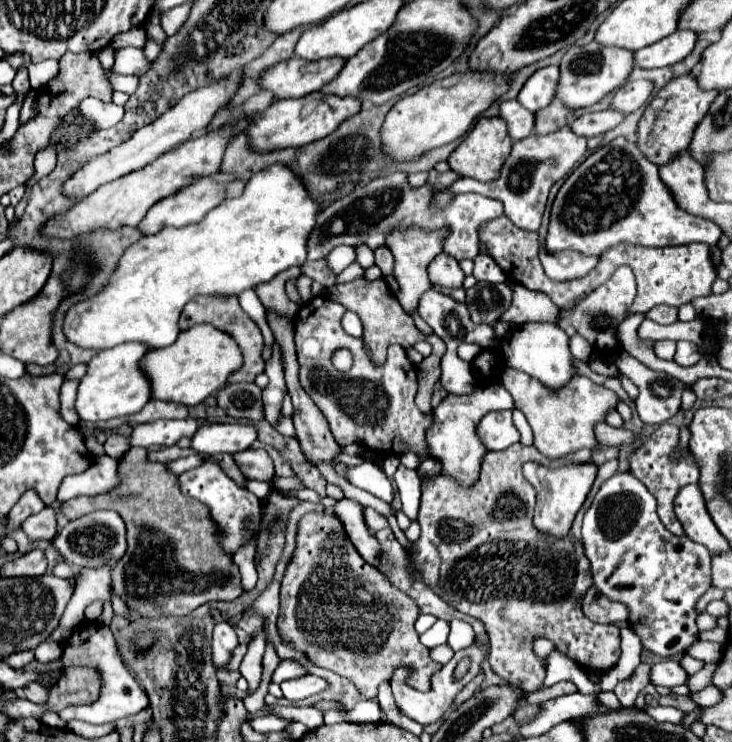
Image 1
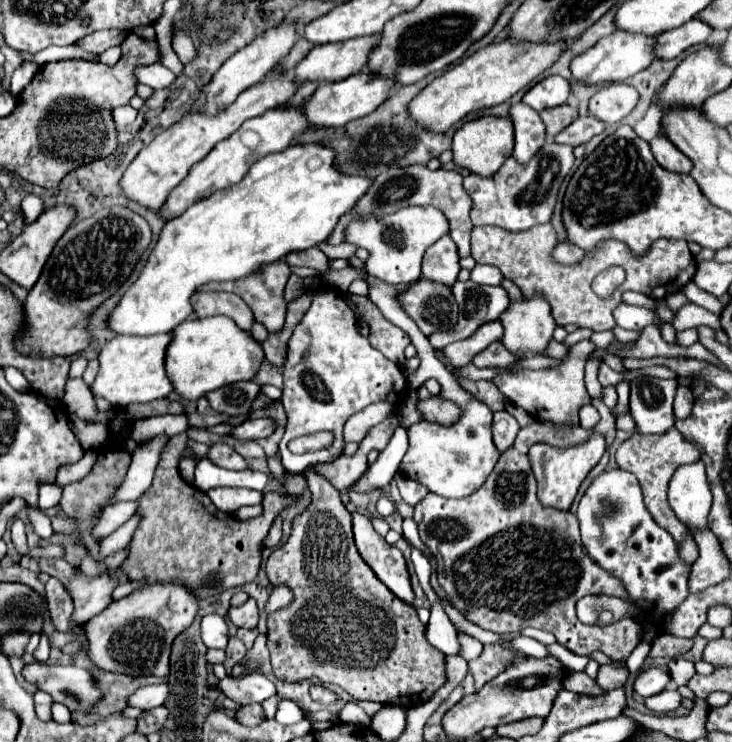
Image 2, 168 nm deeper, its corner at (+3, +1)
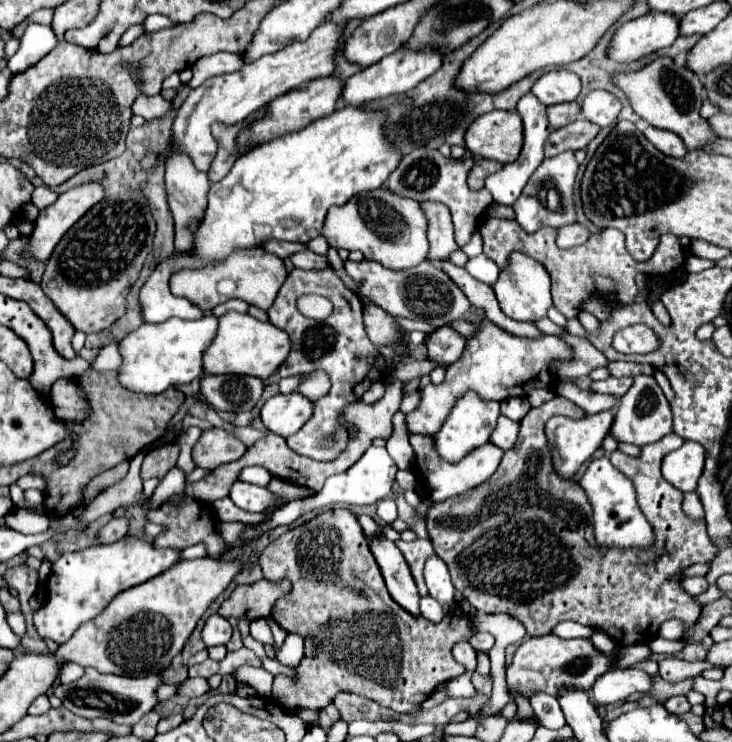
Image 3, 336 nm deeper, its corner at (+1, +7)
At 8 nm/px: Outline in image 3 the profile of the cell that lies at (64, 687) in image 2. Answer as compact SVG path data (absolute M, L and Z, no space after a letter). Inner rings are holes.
M86 668L84 676L70 684L64 686L60 684L54 694L62 700L62 704L84 718L110 718L112 722L118 724L128 724L134 726L142 714L150 712L154 706L158 706L158 698L156 698L156 690L162 684L160 676L146 676L146 678L128 678L128 676L114 676L114 674L100 674L94 668Z

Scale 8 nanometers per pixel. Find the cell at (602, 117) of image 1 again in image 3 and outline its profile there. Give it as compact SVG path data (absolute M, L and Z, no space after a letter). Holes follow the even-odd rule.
M578 118L576 122L568 124L566 128L558 128L548 136L544 144L544 158L552 158L554 154L560 154L564 150L584 150L598 132L598 126L590 124L584 118Z

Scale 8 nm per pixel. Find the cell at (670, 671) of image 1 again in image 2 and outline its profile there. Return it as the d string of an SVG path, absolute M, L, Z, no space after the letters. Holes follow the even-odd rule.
M648 668L642 674L636 676L634 680L634 692L638 692L640 696L648 698L654 696L662 690L666 690L670 686L670 672L664 668Z

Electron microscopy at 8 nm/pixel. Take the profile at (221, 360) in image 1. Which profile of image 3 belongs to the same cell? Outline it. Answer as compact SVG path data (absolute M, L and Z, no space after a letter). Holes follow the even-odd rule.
M228 312L220 318L218 334L204 354L204 374L248 374L268 380L288 358L290 338L270 322L260 322L250 314Z

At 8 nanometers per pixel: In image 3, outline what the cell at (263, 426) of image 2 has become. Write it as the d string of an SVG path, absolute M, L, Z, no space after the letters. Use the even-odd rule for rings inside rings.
M292 392L292 394L278 394L266 400L260 418L270 432L288 438L296 434L310 420L312 412L314 402L298 392Z

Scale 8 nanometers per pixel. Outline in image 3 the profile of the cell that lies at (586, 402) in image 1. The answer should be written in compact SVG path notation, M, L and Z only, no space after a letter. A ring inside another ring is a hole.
M482 320L476 326L478 326L478 334L472 334L470 340L466 340L466 348L464 348L462 358L446 368L446 380L438 386L428 384L428 386L422 388L422 400L420 400L418 410L414 410L412 414L406 416L408 436L410 434L428 434L428 436L432 436L442 426L442 422L446 420L446 416L448 416L450 408L454 406L456 398L466 390L476 390L486 400L504 400L504 398L516 396L516 394L522 396L524 386L528 382L532 382L532 384L550 384L550 380L552 380L552 372L550 372L552 364L550 362L552 360L570 360L572 358L570 346L566 346L566 342L562 342L556 336L542 334L540 338L520 338L520 336L514 336L514 334L498 328L496 324L492 324L488 320Z

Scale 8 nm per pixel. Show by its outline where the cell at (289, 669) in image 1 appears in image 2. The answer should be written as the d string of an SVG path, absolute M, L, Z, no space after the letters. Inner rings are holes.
M252 703L239 708L236 712L236 719L243 725L255 726L262 723L266 717L261 704Z

